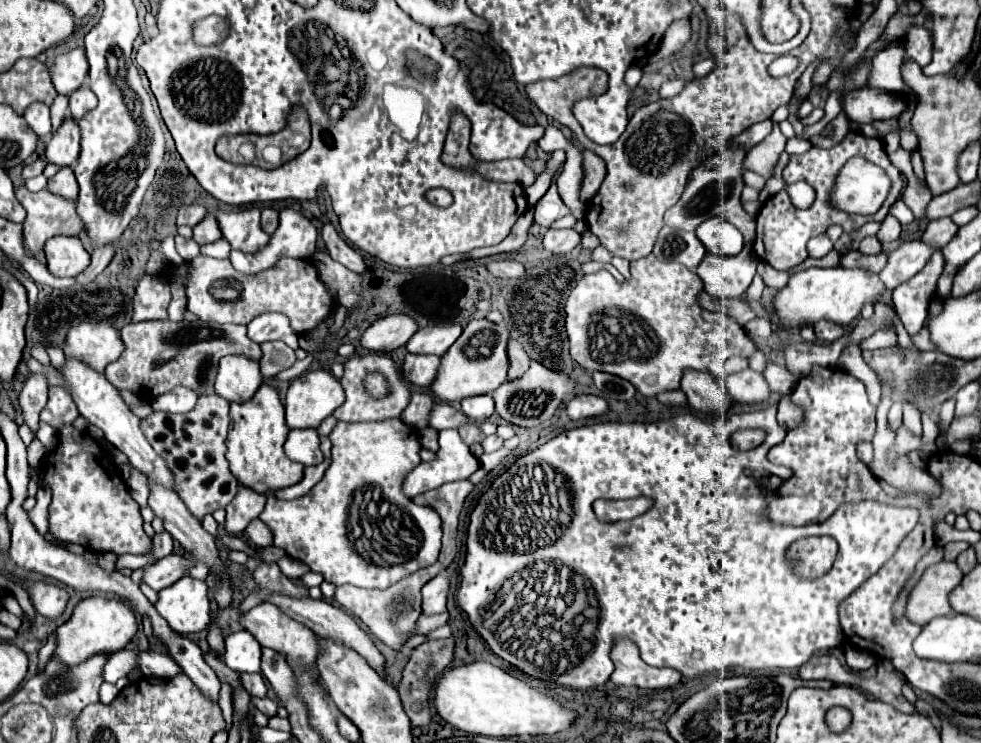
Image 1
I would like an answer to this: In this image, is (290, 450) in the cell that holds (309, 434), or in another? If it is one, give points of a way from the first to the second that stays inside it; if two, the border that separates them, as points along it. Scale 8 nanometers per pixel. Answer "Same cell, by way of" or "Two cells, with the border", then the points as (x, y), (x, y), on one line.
Same cell, by way of (296, 441)

